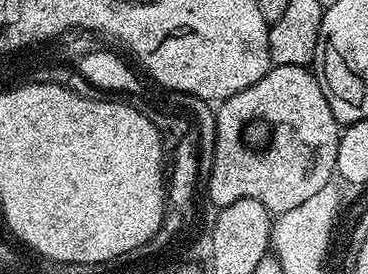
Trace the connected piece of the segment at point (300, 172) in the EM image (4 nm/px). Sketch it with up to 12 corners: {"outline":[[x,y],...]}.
{"outline":[[304,65],[216,106],[214,207],[278,215],[334,180],[343,129]]}

